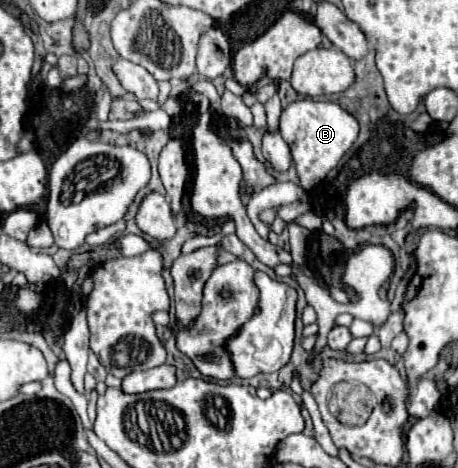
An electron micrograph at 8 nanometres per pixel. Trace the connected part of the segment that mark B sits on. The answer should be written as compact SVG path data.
M302 99L290 103L280 117L280 135L290 145L300 183L306 191L318 187L358 137L358 119L332 101Z

